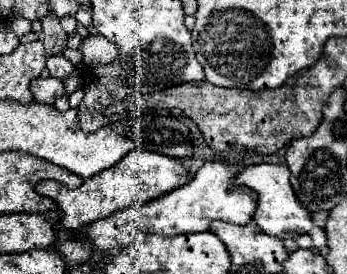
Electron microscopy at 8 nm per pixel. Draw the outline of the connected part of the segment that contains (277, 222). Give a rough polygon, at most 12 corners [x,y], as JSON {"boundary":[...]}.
{"boundary":[[254,164],[234,184],[258,194],[252,220],[270,236],[326,234],[296,200],[286,164]]}

